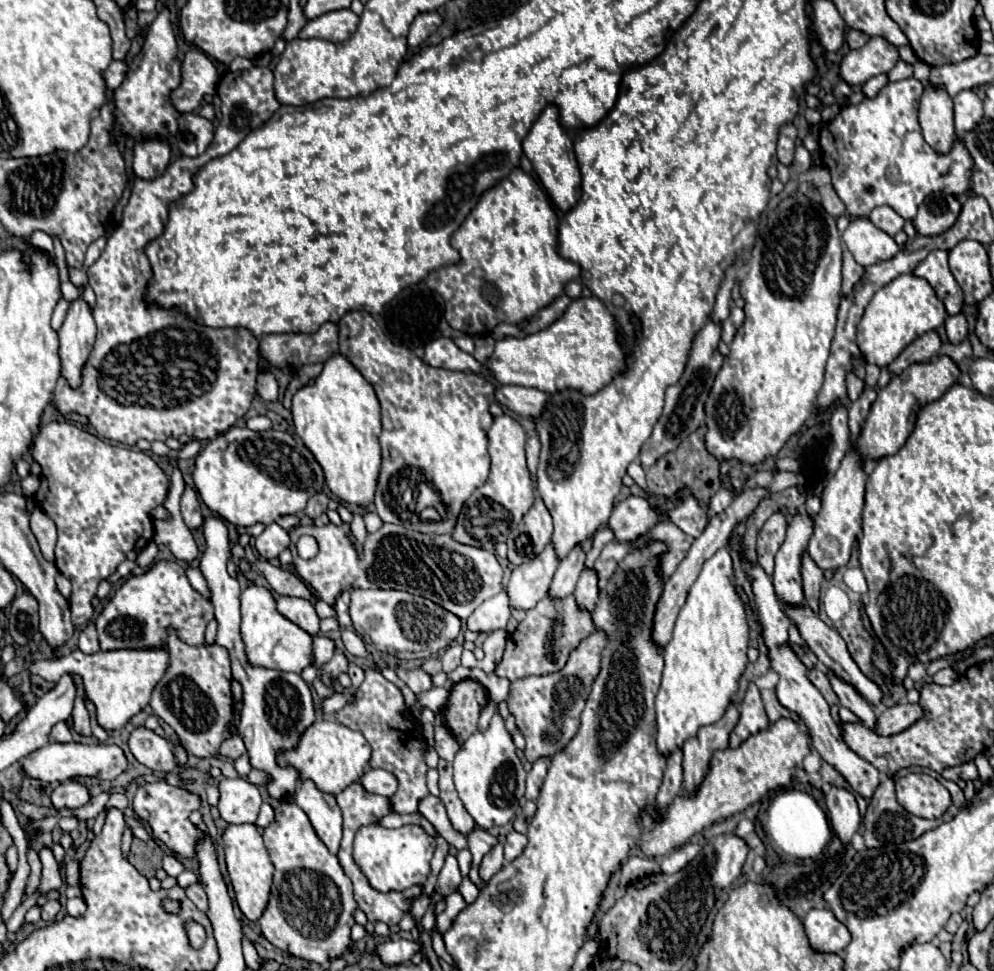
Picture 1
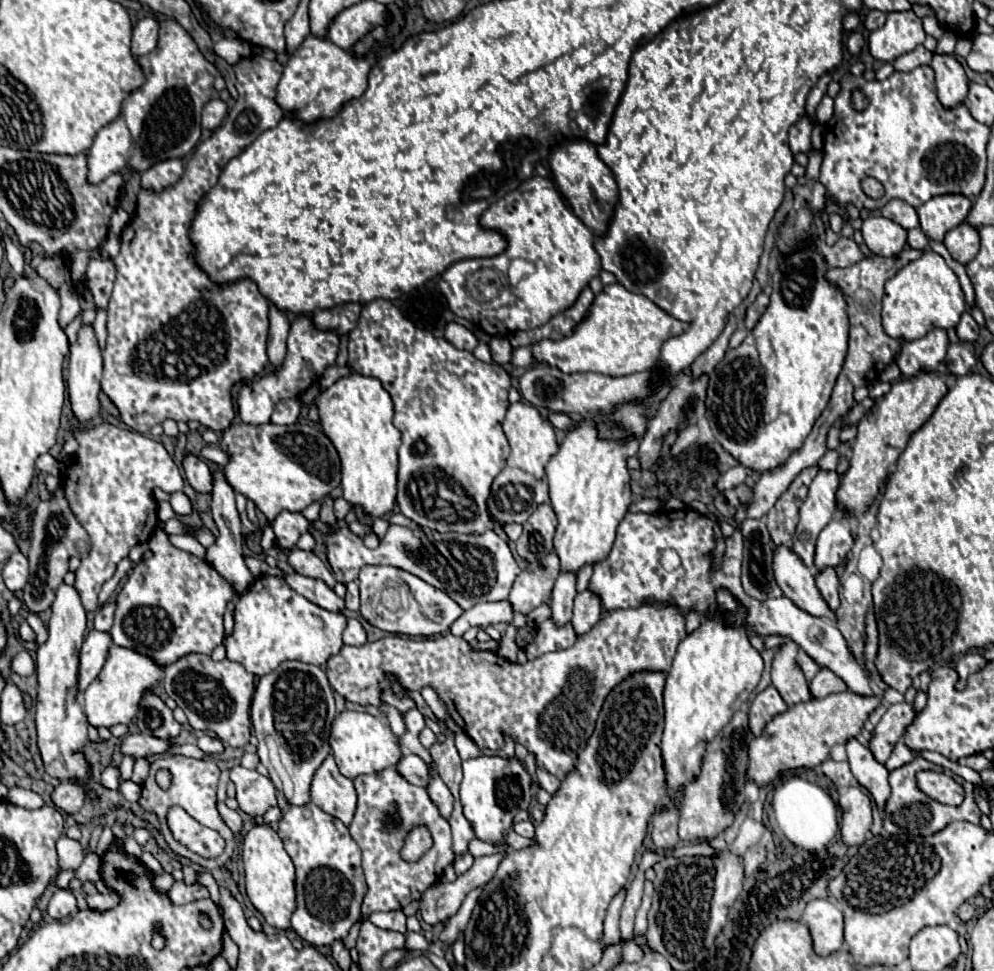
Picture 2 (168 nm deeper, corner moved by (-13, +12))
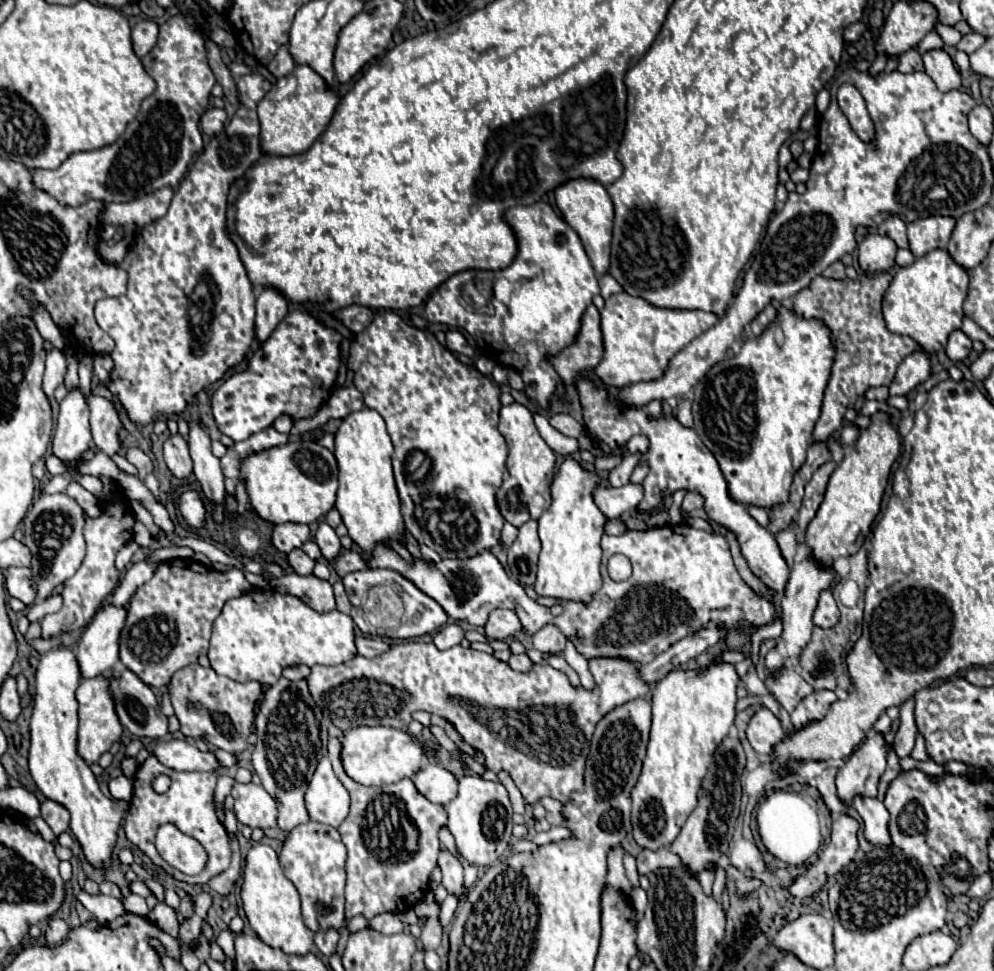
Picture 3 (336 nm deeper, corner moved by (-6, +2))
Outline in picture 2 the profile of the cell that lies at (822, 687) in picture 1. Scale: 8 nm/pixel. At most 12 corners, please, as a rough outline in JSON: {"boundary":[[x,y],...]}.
{"boundary":[[821,669],[809,683],[811,697],[847,691],[843,679]]}

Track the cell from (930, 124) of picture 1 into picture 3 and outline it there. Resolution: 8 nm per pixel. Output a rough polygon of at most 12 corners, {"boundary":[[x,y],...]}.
{"boundary":[[946,51],[924,53],[924,69],[942,93],[960,89]]}

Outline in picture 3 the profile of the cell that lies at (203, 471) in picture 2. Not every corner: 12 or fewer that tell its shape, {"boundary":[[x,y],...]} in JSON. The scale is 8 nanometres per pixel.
{"boundary":[[180,435],[164,443],[164,461],[176,479],[192,475],[188,445]]}

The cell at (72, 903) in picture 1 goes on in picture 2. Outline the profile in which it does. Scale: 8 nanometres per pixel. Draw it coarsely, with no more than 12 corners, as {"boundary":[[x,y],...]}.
{"boundary":[[115,891],[87,897],[91,909],[99,911],[115,907],[121,897]]}

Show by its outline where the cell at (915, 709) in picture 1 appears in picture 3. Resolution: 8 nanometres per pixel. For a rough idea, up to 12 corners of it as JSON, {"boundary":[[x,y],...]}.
{"boundary":[[872,731],[836,775],[838,795],[876,795],[888,745]]}

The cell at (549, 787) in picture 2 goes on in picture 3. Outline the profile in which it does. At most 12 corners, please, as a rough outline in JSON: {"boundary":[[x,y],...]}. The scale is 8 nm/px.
{"boundary":[[542,797],[550,825],[562,823],[562,803],[552,797]]}

